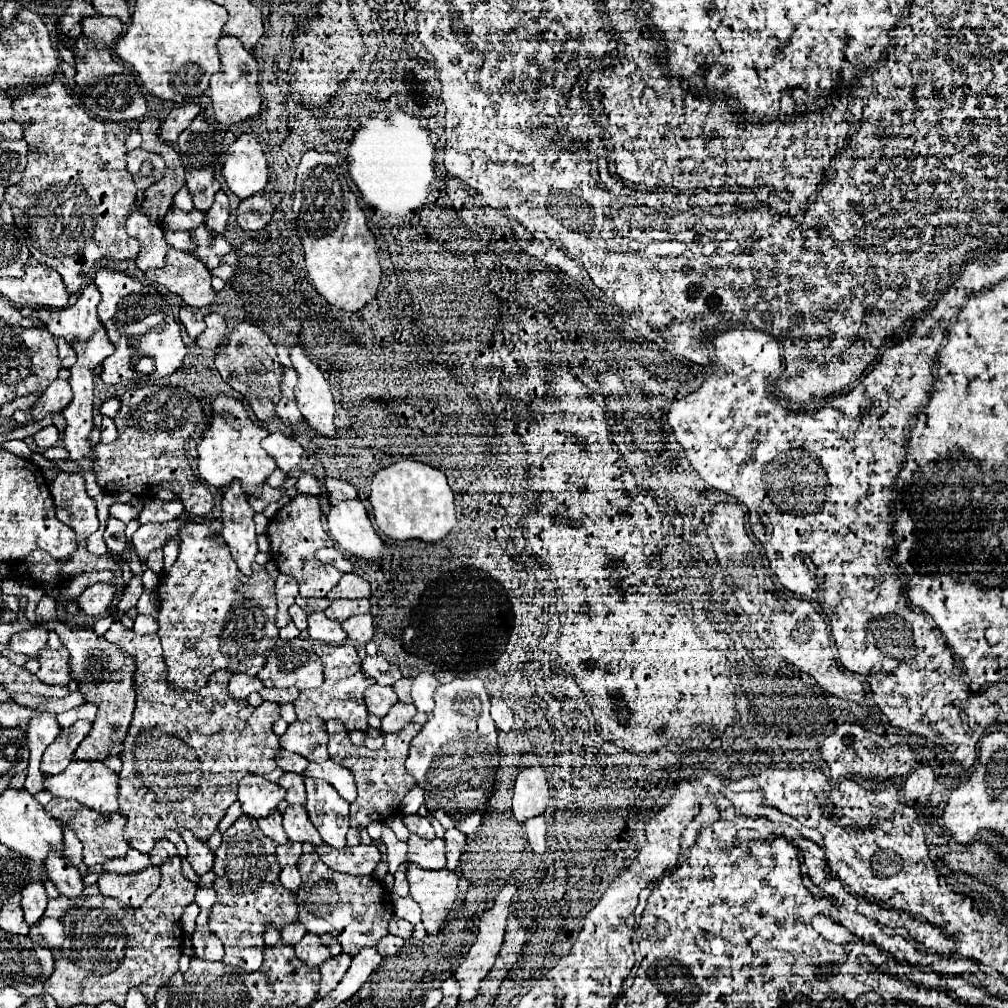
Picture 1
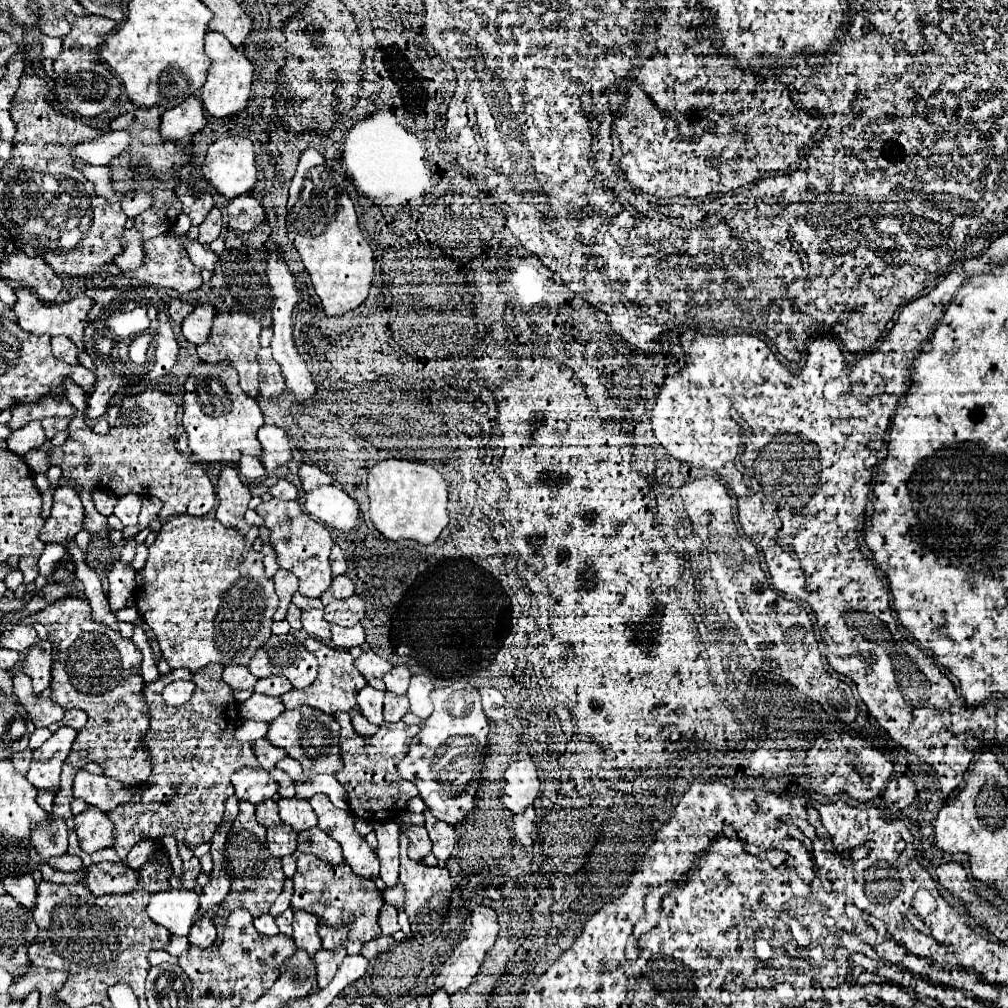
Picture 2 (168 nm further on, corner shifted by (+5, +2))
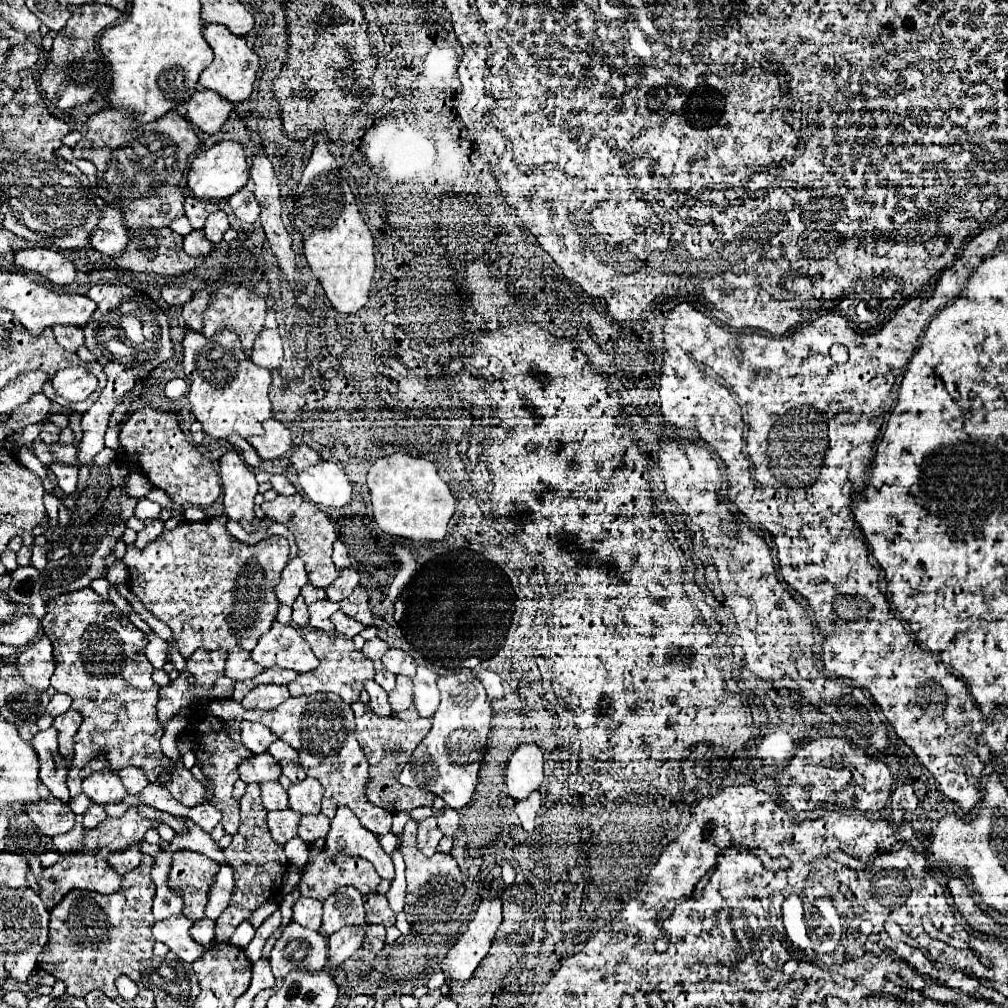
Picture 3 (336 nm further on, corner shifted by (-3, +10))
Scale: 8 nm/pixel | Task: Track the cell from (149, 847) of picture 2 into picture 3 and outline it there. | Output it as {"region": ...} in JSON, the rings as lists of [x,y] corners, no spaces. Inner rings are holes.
{"region":[[[133,845],[133,847],[129,847],[129,849],[121,851],[121,853],[113,853],[107,861],[109,861],[109,865],[113,869],[117,869],[119,873],[125,875],[125,873],[133,871],[141,863],[141,857],[143,857],[141,845]]]}

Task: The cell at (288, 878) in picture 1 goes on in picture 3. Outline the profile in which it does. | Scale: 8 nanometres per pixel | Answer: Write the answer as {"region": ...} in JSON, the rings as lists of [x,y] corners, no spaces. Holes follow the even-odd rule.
{"region":[[[295,837],[293,841],[289,841],[285,845],[285,855],[287,855],[291,865],[301,869],[307,863],[307,859],[309,859],[309,845],[305,841],[301,841],[299,837]]]}

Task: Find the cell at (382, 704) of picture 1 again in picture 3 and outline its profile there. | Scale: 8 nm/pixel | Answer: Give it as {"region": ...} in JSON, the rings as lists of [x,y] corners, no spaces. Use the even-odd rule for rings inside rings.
{"region":[[[365,681],[365,691],[369,693],[369,707],[373,709],[373,713],[377,715],[391,715],[391,705],[387,699],[387,693],[375,683],[375,681]]]}

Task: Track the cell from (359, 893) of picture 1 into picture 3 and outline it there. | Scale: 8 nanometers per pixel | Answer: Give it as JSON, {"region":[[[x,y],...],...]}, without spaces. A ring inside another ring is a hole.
{"region":[[[321,849],[305,865],[305,871],[303,871],[303,877],[299,883],[299,891],[303,897],[313,897],[313,899],[325,901],[329,895],[333,895],[339,887],[345,887],[345,885],[353,885],[355,889],[361,891],[361,895],[377,893],[379,883],[381,883],[381,877],[373,869],[373,865],[369,865],[369,861],[365,861],[361,857],[349,857],[345,853],[337,853],[335,857],[331,857],[325,849]]]}

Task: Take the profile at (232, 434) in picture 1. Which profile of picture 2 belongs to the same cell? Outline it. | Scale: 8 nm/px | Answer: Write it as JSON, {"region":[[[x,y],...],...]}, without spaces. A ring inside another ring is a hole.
{"region":[[[199,363],[185,381],[185,395],[183,395],[183,427],[189,435],[189,447],[195,453],[197,461],[211,463],[211,461],[237,461],[241,455],[259,455],[261,443],[257,441],[257,431],[263,425],[263,413],[253,397],[243,393],[239,387],[239,375],[233,367],[219,363]]]}

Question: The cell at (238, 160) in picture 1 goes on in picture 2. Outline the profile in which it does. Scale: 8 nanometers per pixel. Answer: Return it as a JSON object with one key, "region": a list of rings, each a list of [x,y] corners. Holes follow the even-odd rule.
{"region":[[[229,137],[229,139],[219,139],[209,145],[209,151],[205,155],[205,161],[199,169],[199,175],[203,181],[207,181],[207,187],[211,187],[215,193],[233,199],[243,193],[247,193],[255,181],[257,181],[257,169],[255,169],[255,153],[253,153],[253,143],[249,139],[241,137]]]}

